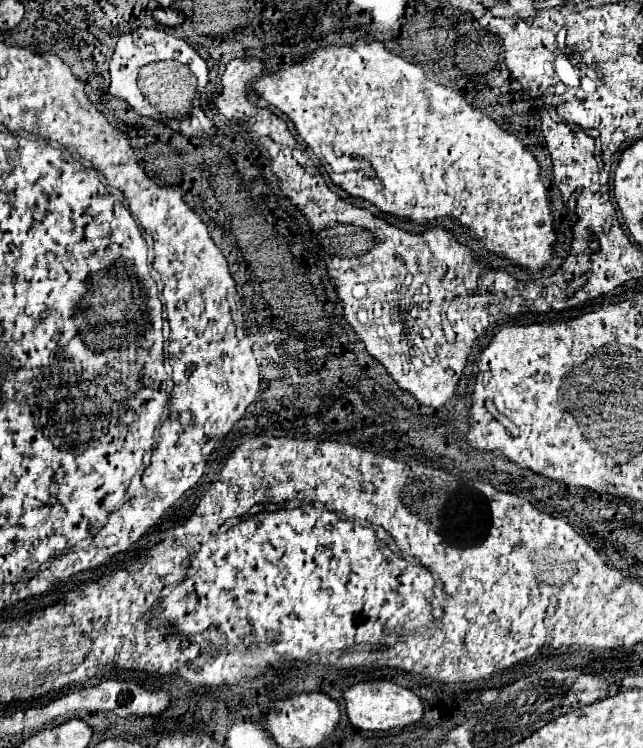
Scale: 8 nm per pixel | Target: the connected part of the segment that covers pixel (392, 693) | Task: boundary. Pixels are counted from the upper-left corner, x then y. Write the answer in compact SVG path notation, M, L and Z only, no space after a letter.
M391 681L355 683L343 693L343 699L345 699L345 711L351 725L367 731L387 731L395 727L407 727L411 723L421 721L423 717L421 699L411 689L395 685Z

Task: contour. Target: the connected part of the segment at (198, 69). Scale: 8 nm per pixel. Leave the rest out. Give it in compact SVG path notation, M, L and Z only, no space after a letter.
M201 56L198 60L190 64L190 69L197 79L197 87L206 87L209 82L207 63Z

